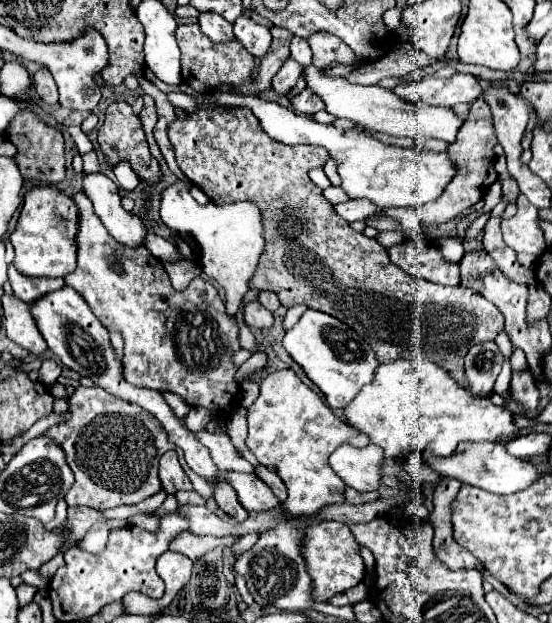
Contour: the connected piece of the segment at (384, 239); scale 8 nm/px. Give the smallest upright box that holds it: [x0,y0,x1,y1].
[376,231,405,248]

